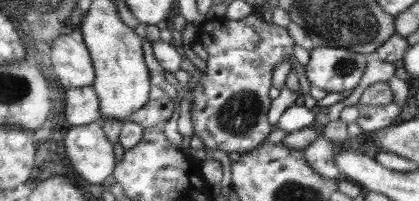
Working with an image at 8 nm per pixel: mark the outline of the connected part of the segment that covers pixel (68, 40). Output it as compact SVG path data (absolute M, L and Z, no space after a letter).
M62 35L57 39L57 43L54 43L51 65L55 67L55 75L65 87L85 87L95 84L97 73L94 71L94 63L91 63L92 57L89 57L90 51L87 51L87 48L83 43L79 43L73 35Z

